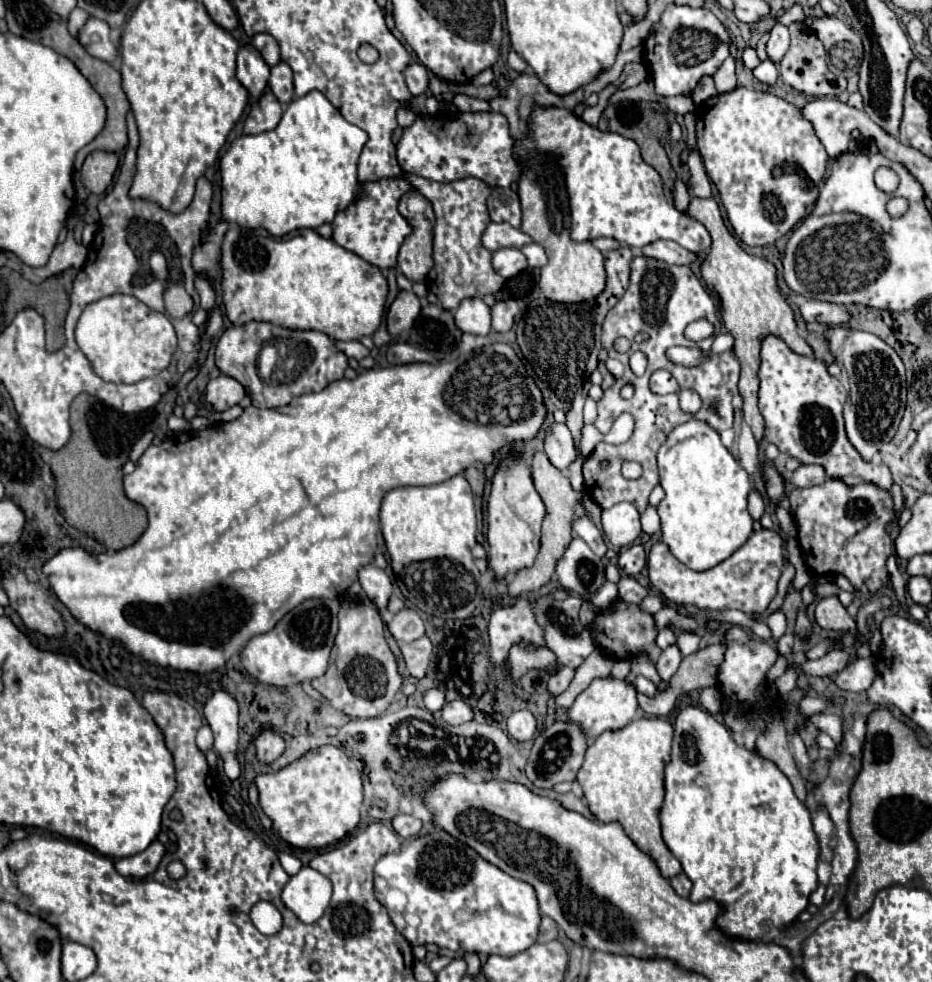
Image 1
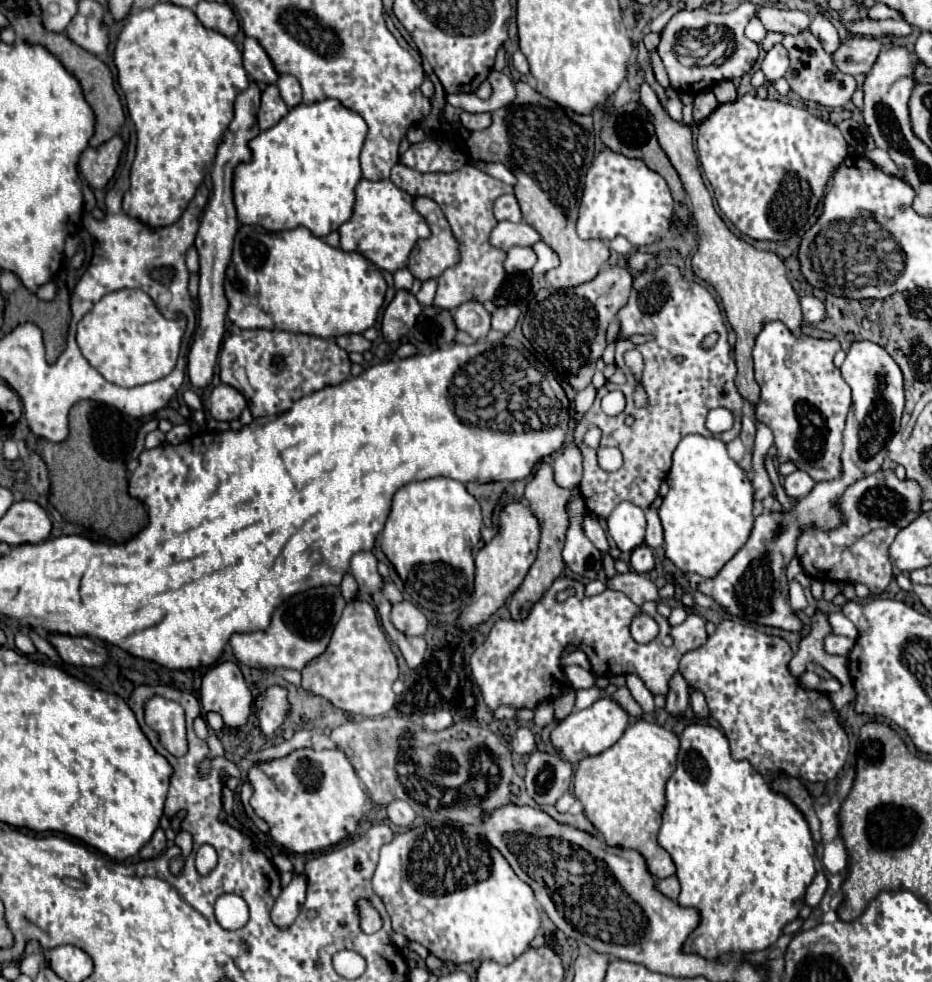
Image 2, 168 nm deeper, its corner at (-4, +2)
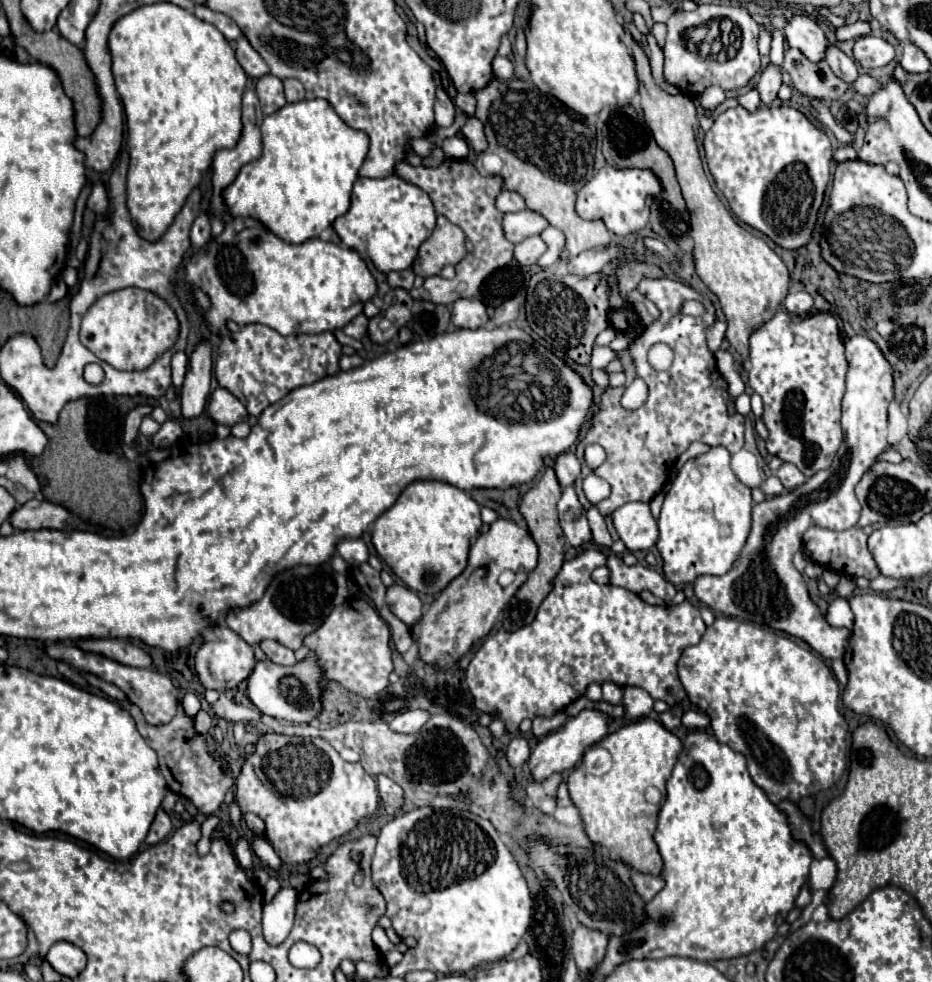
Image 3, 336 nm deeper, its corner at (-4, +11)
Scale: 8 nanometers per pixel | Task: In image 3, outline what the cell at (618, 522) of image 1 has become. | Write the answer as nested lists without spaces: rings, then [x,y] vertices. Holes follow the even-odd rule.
[[[628,503],[612,513],[612,521],[628,551],[648,551],[658,543],[658,523],[648,503]]]

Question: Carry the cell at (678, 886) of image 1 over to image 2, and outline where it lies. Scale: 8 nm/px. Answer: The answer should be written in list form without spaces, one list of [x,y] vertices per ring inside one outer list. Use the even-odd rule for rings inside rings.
[[[670,876],[670,878],[664,878],[664,880],[658,880],[656,886],[658,886],[658,890],[660,890],[662,894],[666,894],[666,896],[672,898],[672,900],[676,900],[678,894],[680,894],[680,882],[678,882],[676,876]]]

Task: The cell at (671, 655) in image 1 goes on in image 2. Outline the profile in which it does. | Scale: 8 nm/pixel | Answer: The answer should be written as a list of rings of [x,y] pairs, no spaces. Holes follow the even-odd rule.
[[[674,672],[668,686],[670,686],[670,690],[668,690],[668,696],[666,696],[666,710],[670,714],[682,714],[686,710],[688,700],[690,700],[688,682],[684,680],[684,676],[680,672]]]

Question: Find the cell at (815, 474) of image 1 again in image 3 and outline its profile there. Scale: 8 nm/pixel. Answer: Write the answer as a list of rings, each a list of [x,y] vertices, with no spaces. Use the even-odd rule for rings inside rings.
[[[782,463],[782,467],[776,471],[776,477],[780,479],[780,483],[786,489],[796,489],[796,487],[800,487],[804,483],[804,475],[792,463]]]

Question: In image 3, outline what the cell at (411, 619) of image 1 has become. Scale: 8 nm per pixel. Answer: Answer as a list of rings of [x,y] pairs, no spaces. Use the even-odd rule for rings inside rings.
[[[390,585],[386,591],[386,603],[392,613],[408,627],[422,617],[422,603],[414,591],[404,585]]]

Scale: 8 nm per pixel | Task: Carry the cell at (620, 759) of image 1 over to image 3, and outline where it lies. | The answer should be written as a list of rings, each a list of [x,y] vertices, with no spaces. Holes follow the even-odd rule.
[[[644,717],[606,735],[598,745],[610,751],[612,769],[604,777],[588,777],[580,765],[568,777],[568,793],[580,811],[586,835],[592,843],[602,845],[612,861],[620,861],[640,873],[660,875],[664,863],[652,839],[660,805],[646,799],[646,789],[656,787],[664,799],[666,781],[682,753],[682,743],[658,721]]]

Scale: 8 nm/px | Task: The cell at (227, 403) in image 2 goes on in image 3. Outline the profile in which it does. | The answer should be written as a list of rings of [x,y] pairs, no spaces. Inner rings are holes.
[[[218,387],[212,397],[210,397],[210,403],[208,403],[208,415],[220,423],[220,425],[226,425],[226,427],[232,427],[240,421],[248,421],[248,411],[246,407],[232,395],[228,393],[226,389]]]

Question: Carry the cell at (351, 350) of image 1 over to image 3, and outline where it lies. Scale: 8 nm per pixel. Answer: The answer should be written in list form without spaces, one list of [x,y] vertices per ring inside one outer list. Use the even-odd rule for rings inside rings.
[[[360,313],[358,317],[354,317],[344,329],[342,329],[348,337],[354,337],[354,339],[362,339],[368,331],[368,317],[364,313]]]

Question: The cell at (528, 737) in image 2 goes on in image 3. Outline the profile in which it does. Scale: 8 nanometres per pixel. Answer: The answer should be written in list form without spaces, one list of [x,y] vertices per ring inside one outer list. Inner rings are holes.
[[[516,735],[508,749],[506,749],[506,759],[508,759],[508,765],[510,767],[520,767],[528,761],[530,757],[530,747],[528,747],[528,741],[522,737],[522,735]]]

